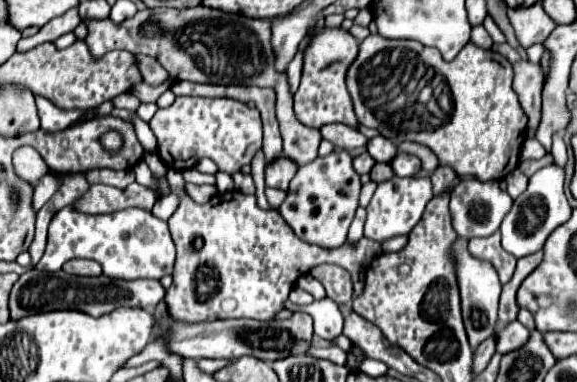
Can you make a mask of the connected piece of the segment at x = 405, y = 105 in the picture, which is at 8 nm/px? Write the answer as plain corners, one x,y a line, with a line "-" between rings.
369,35
367,39
361,41
359,45
359,53
355,57
355,61
349,65
347,69
347,91
351,93
351,99
353,99
353,109
355,109
355,115
357,115
357,121
365,127
371,127
371,129
377,129
385,139
393,141
395,145
403,143
403,141
413,141
413,143
419,143
419,145
425,145
429,147
437,159
439,159
439,165
447,165
451,167
457,175
467,175
467,177
475,177
479,181
499,181
503,179
505,175
509,175
509,171
513,171
517,167
517,157
519,157
519,149
521,149
521,143
525,141
525,127
527,127
527,117
519,105
519,99
511,87
513,83
513,69
511,69
511,63
501,57
499,53
495,51
485,51
473,43
467,43
465,49
459,53
459,57
455,57
451,63
445,63
443,57
439,55
437,49
431,49
431,47
425,47
421,45
419,41
389,41
381,35

